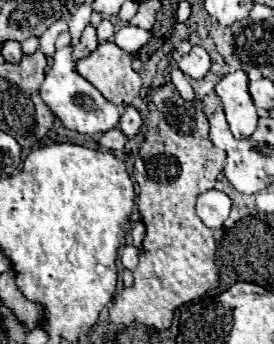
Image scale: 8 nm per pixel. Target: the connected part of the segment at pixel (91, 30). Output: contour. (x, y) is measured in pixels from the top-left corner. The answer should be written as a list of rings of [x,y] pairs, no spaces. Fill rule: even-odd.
[[[88,26],[80,38],[80,42],[74,46],[74,60],[82,60],[86,58],[88,54],[92,54],[94,50],[98,48],[98,38],[96,38],[96,28],[94,26]]]

